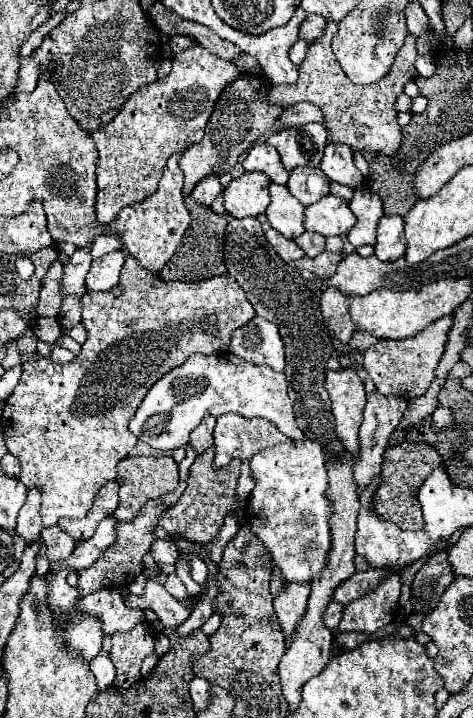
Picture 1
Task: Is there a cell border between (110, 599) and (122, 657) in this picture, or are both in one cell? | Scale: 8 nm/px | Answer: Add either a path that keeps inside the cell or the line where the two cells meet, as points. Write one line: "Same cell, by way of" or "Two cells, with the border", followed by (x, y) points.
Two cells, with the border (112, 635), (122, 632), (129, 632), (130, 630), (132, 630), (132, 628), (134, 628), (134, 626), (136, 626), (136, 624), (145, 621)

